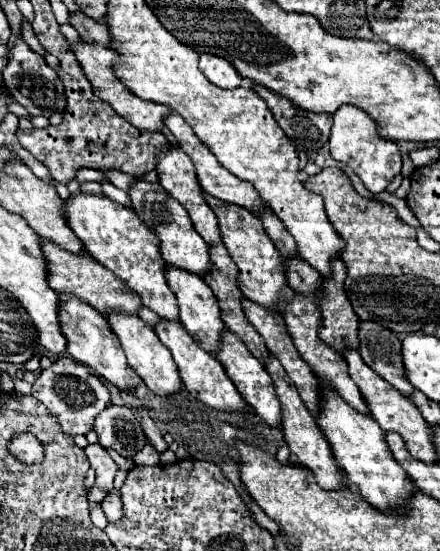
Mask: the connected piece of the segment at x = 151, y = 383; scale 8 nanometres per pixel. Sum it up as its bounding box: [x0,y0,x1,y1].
[108,313,182,395]

